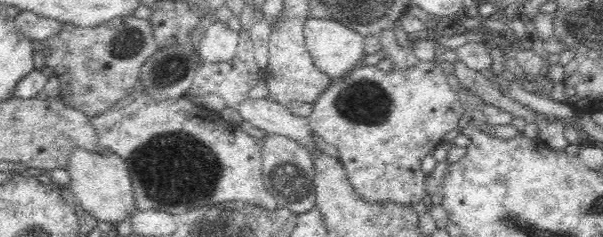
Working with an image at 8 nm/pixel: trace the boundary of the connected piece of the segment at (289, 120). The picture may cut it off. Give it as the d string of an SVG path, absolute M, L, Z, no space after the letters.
M265 97L248 99L240 103L237 110L243 121L248 121L250 125L266 131L267 134L298 140L310 154L316 149L309 121L294 114L289 106L283 106L270 97Z

